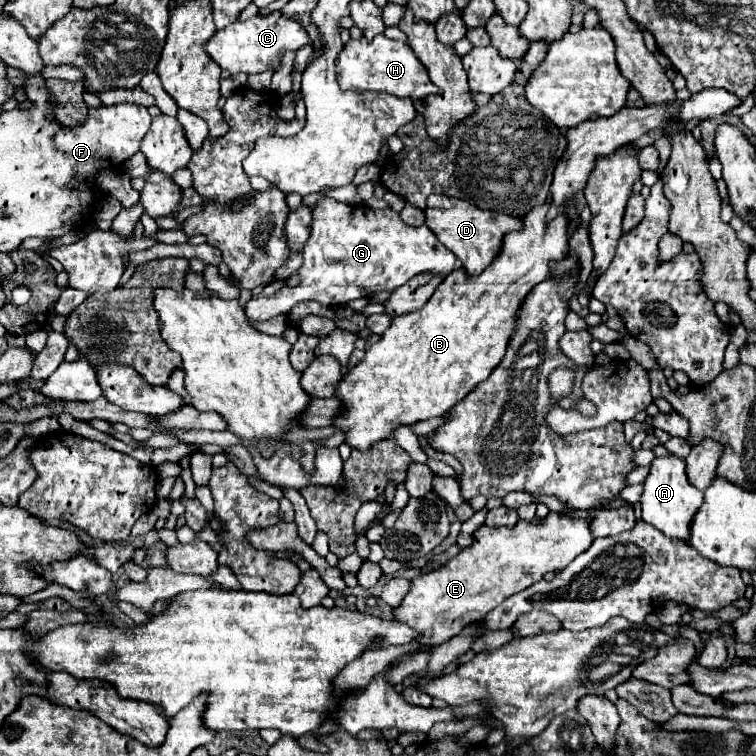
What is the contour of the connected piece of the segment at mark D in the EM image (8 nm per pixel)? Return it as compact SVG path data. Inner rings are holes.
M434 194L428 200L426 226L436 234L436 238L450 252L454 252L454 256L460 260L460 264L468 272L468 276L478 276L500 254L504 236L510 234L510 232L522 230L522 220L508 216L508 214L480 210L480 208L472 206L470 202L462 202L462 200L454 200L454 198L448 198L448 196Z

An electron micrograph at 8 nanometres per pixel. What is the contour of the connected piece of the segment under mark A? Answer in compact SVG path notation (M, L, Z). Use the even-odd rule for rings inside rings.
M662 456L656 458L652 464L652 470L644 482L644 494L640 500L642 506L642 520L652 524L654 528L658 528L660 532L664 532L670 538L678 538L688 542L690 540L690 526L692 520L696 516L696 512L700 510L700 506L704 504L704 492L698 492L686 478L686 470L684 470L684 460L680 460L678 456Z

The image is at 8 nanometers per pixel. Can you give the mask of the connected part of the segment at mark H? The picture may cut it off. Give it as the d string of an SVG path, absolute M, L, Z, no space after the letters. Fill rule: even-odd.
M376 36L374 40L350 40L338 56L336 72L342 90L374 90L412 100L422 100L438 92L438 86L430 82L424 64L416 58L412 48L404 42L396 42L386 36Z

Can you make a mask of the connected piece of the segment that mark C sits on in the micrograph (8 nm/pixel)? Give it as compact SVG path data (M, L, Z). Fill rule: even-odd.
M274 10L266 16L254 16L246 22L234 22L224 30L216 30L214 36L206 42L204 50L228 74L258 74L268 66L280 66L280 56L284 52L298 50L308 42L308 34L302 24L282 16L280 10Z

